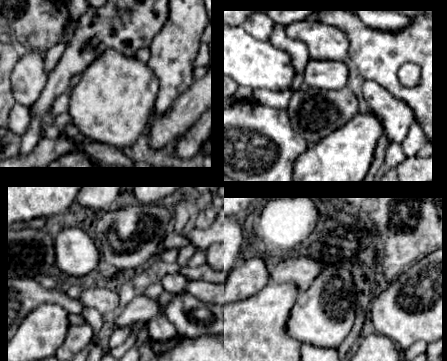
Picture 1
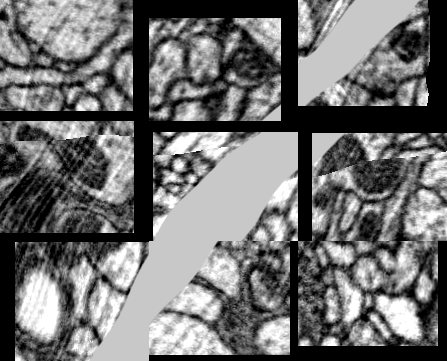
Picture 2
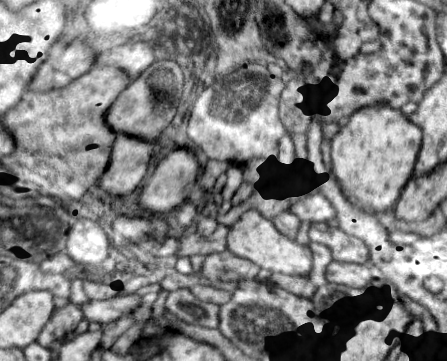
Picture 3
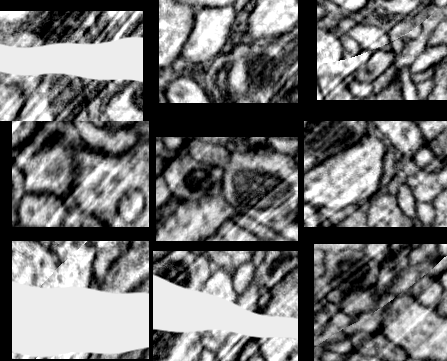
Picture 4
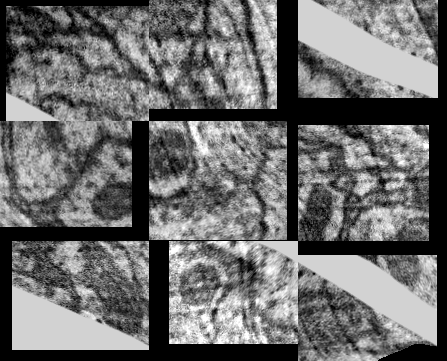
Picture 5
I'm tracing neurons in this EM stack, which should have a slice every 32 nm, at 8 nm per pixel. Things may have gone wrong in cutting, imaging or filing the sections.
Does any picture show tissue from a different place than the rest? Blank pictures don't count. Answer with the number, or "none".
5

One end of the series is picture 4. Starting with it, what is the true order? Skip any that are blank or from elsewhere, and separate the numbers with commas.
4, 1, 3, 2

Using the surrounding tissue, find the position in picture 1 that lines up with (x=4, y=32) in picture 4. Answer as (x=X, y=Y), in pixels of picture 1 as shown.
(x=277, y=258)

